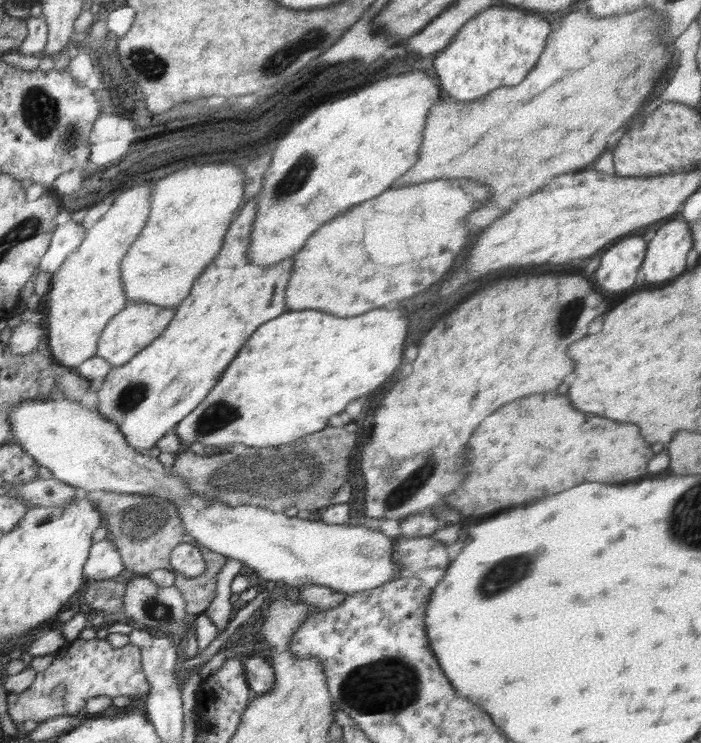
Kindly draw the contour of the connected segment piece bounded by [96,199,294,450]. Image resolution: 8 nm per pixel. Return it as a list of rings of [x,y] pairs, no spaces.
[[[256,199],[249,202],[246,208],[242,207],[242,212],[238,213],[225,236],[220,254],[205,268],[194,283],[193,290],[177,307],[177,313],[169,327],[128,363],[121,367],[113,366],[100,381],[96,394],[99,400],[97,410],[119,426],[128,444],[135,450],[156,446],[164,434],[174,429],[182,418],[186,418],[209,395],[212,387],[225,374],[228,362],[236,358],[236,352],[248,342],[254,330],[284,315],[287,310],[285,291],[288,290],[294,259],[286,258],[272,267],[255,265],[249,261],[249,242],[252,239],[253,222],[257,218]]]

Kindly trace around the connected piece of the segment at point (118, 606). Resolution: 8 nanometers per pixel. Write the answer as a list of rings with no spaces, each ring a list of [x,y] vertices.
[[[125,577],[102,581],[91,580],[84,589],[84,608],[89,612],[102,610],[112,616],[123,617],[123,596],[125,595]]]

